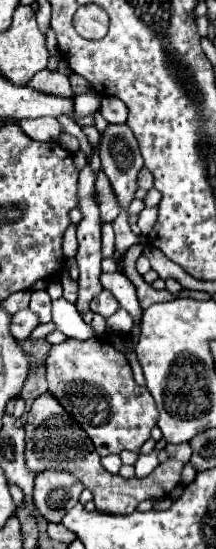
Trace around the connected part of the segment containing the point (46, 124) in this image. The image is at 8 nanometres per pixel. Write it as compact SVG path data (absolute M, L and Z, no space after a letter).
M34 118L34 120L20 120L20 128L38 142L50 142L58 140L62 134L62 128L56 118Z

